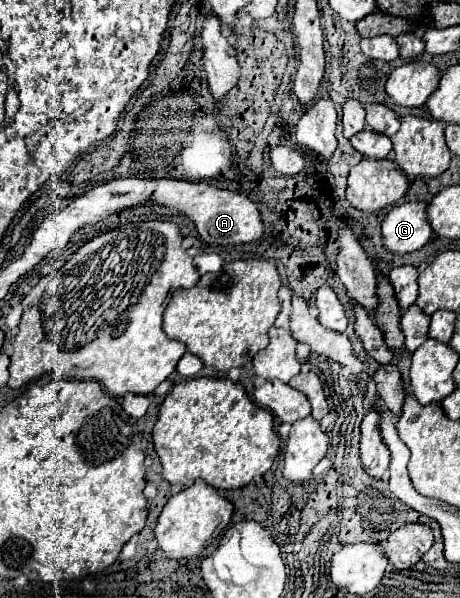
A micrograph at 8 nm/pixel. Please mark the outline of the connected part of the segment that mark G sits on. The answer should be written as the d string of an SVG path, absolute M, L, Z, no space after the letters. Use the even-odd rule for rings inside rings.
M408 201L392 207L386 219L382 221L384 247L400 255L424 247L434 233L432 227L428 225L426 211L428 211L426 201Z

